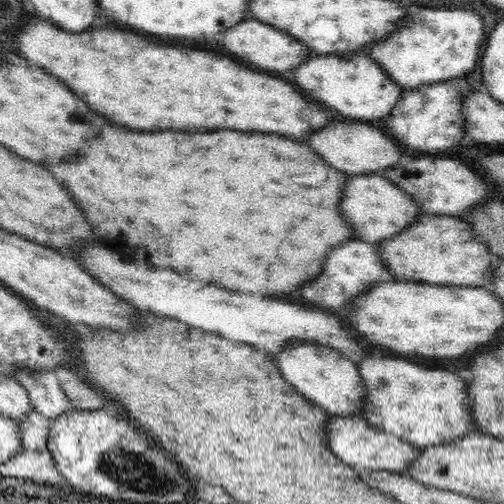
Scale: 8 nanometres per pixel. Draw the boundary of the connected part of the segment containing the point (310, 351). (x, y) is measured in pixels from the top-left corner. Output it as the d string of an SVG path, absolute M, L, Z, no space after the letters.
M292 338L284 348L268 353L272 355L273 366L284 377L284 381L304 398L322 407L328 414L360 416L364 387L357 372L357 364L344 358L339 350L311 340Z

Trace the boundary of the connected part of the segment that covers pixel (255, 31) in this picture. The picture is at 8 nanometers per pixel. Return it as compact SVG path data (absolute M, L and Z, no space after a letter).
M250 18L243 19L238 24L232 25L232 28L228 28L228 32L224 32L222 38L218 40L222 42L222 46L232 56L236 56L234 60L248 62L248 64L254 64L262 70L274 70L274 72L290 72L292 68L296 68L306 58L316 55L316 53L310 52L310 49L304 47L304 43L292 39L290 35Z

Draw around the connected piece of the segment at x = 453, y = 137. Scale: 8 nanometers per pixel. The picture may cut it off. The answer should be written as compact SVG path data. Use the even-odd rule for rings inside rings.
M436 83L421 86L418 89L406 91L399 101L394 104L392 112L386 116L386 128L389 136L402 149L412 152L430 152L430 154L444 154L452 144L457 145L464 136L464 117L462 117L462 97L460 90L446 83Z

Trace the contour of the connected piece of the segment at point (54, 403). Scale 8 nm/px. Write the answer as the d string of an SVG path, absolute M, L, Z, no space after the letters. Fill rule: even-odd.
M16 367L8 374L28 391L33 408L49 419L72 408L70 401L62 395L64 391L60 387L58 375L59 372L55 371L30 371Z

